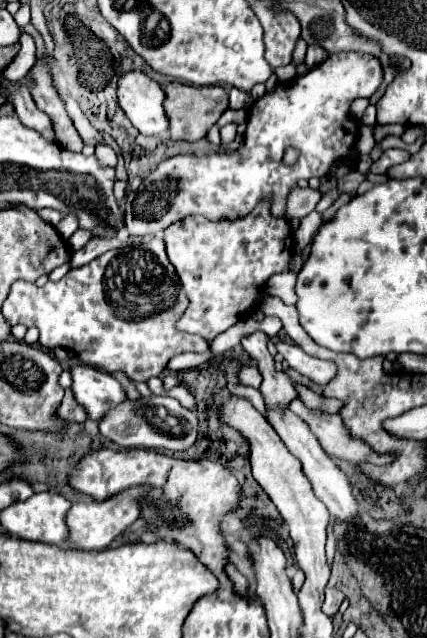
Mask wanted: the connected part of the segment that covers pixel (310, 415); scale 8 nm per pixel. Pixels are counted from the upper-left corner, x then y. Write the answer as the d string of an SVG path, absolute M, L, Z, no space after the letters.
M300 399L290 403L290 411L308 423L312 433L320 439L322 449L338 459L346 459L350 463L372 463L372 465L388 465L396 459L396 453L376 453L368 443L356 439L346 429L340 415L328 415L316 409L308 409Z

